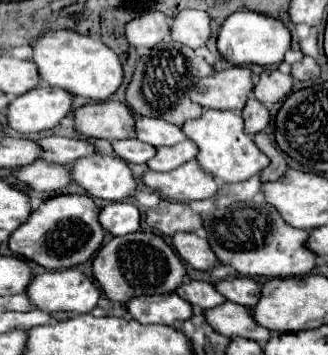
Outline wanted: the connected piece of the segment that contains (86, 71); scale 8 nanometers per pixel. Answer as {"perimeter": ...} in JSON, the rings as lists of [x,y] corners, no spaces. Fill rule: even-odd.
{"perimeter":[[[50,30],[42,38],[36,38],[32,48],[42,82],[56,88],[66,88],[74,96],[86,96],[100,102],[110,98],[124,82],[120,58],[102,40],[94,40],[72,30]]]}

